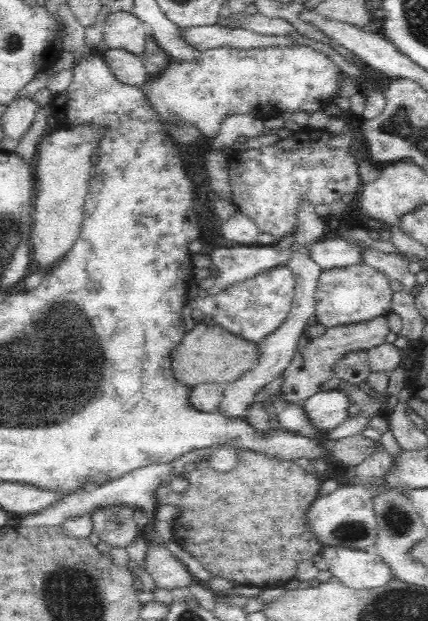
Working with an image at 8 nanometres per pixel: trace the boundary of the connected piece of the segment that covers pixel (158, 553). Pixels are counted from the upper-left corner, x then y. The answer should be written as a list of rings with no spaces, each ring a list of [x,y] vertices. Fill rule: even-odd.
[[[153,518],[151,521],[154,522],[154,527],[152,527],[152,537],[148,538],[146,571],[158,589],[171,591],[177,588],[189,588],[194,580],[193,575],[164,544],[173,537],[175,528],[173,520],[160,521]]]

